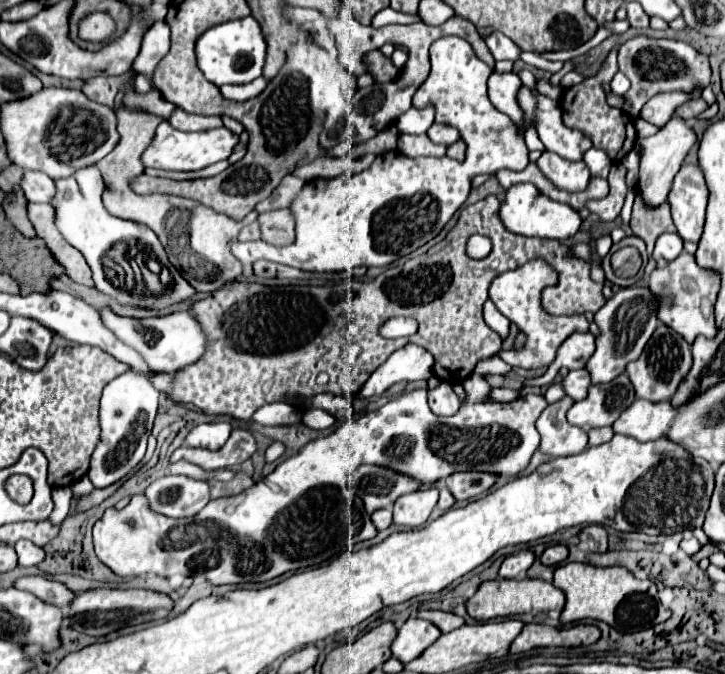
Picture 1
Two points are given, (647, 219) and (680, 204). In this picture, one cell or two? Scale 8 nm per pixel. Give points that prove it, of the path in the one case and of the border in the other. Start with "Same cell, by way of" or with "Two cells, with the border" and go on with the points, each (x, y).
Two cells, with the border (667, 201), (668, 205), (670, 206), (672, 221), (674, 222), (676, 233)

